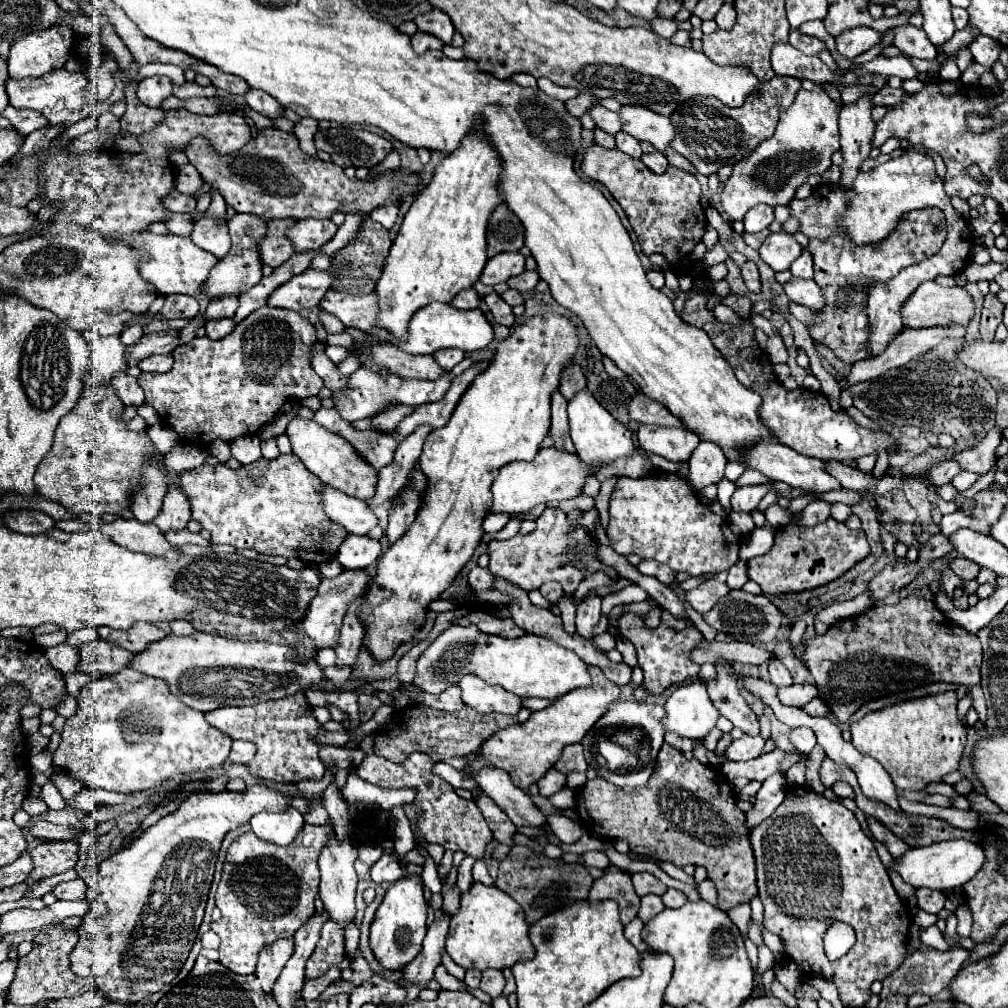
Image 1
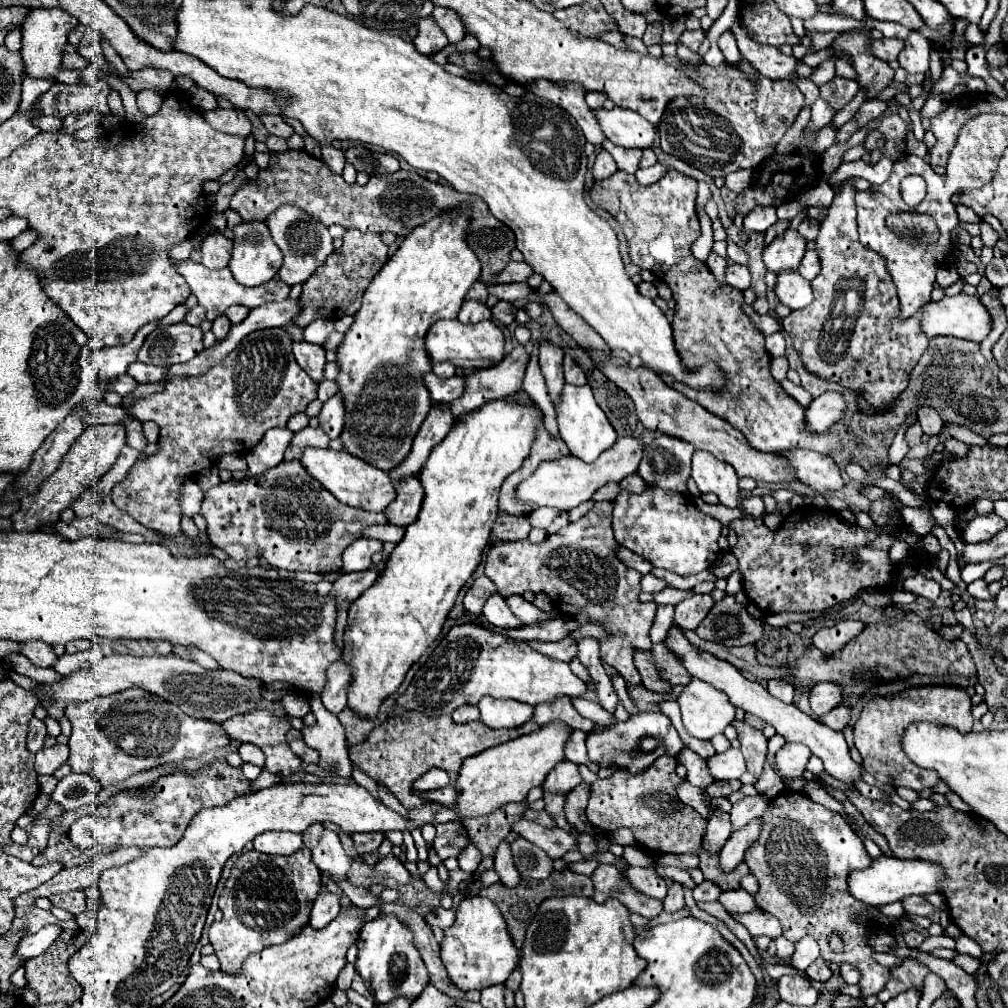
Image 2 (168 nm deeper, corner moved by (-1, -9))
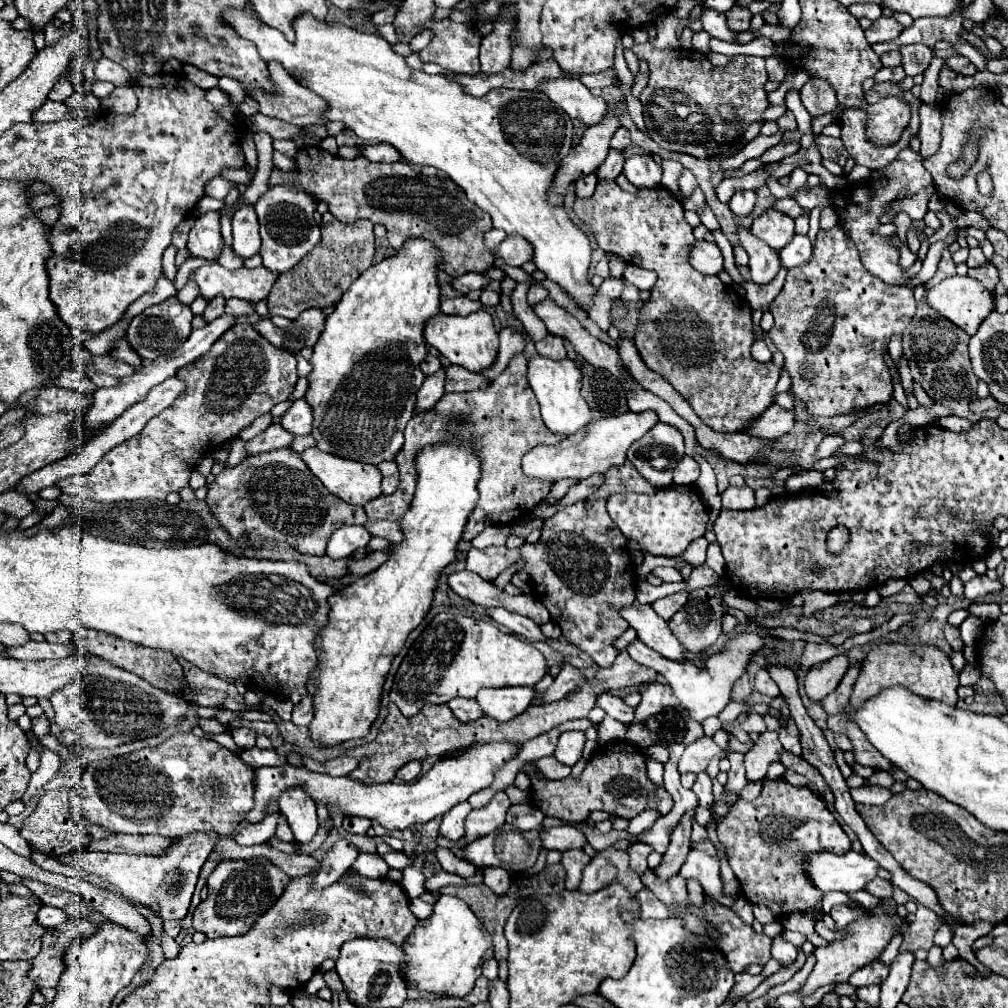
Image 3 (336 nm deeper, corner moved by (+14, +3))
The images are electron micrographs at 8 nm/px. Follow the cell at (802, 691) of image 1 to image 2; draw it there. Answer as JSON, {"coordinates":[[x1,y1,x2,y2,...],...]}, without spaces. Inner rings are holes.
{"coordinates":[[818,683,814,685,814,689,810,691,810,709,816,717,828,713,830,709,834,709,836,705,840,705,840,685,834,683]]}

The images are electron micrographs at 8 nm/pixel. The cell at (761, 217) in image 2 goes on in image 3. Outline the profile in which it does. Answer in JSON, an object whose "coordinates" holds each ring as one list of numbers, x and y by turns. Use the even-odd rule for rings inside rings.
{"coordinates":[[735,191,729,201,729,207,735,215,749,215,753,211,753,205,755,205,753,191]]}

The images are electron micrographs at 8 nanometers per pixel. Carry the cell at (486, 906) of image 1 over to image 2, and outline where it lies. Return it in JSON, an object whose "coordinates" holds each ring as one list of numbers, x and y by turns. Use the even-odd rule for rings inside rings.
{"coordinates":[[474,895,466,897,456,907,456,921,450,929,444,931,440,957,450,981,462,991,470,991,504,983,508,975,516,969,520,961,520,951,512,945,508,925,500,909,496,909,496,903,488,901,486,897]]}

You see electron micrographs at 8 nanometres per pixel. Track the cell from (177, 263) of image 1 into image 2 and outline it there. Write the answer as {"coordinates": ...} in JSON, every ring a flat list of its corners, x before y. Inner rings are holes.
{"coordinates":[[192,259,178,261,178,263,174,263,174,267,176,267,176,271,186,279,190,291,198,297,198,305,206,309,206,319,208,319,208,321,214,321,216,317,220,317,220,315,224,313,224,309,230,307,230,305,244,305,244,307,248,307,248,309,254,309,254,307,260,307,260,305,264,305,264,303,268,303,268,301,282,301,282,299,286,299,288,293,290,293,290,285,286,285,284,281,276,281,276,279,270,279,270,281,266,281,264,285,258,285,258,287,248,289,248,287,240,285,240,283,232,277,232,273,230,273,228,267,224,267,224,269,214,269,214,271,212,271,212,269,204,267,202,263,194,263]]}

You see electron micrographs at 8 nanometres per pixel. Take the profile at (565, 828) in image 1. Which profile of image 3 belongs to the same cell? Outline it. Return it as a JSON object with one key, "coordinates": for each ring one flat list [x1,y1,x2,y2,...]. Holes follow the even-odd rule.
{"coordinates":[[497,791,485,807,473,809,467,815,467,819,465,819,465,837,469,841,475,841,475,839,479,839,483,835,489,835,495,829,499,829,503,825,503,817,505,817,509,807,511,807,511,801,505,795,505,791]]}

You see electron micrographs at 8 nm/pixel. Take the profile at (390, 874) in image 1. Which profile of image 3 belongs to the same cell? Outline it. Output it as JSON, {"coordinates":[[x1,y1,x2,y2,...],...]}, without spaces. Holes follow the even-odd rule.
{"coordinates":[[379,843,379,845,377,845,377,853,387,861,387,865,389,865,391,869,403,871,405,867,413,865,413,857,409,857,409,855,403,853,403,851,391,849,387,843]]}

